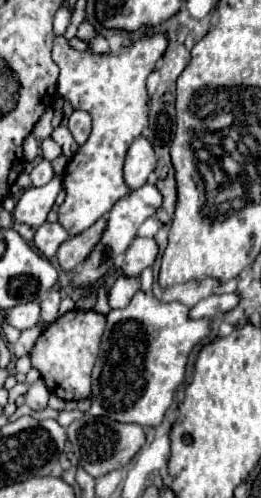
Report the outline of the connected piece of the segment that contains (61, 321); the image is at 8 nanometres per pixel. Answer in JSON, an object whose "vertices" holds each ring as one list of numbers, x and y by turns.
{"vertices":[[71,310,59,316,37,338,31,350,31,364,41,372,47,388,63,400,85,400,91,396,91,370,99,356,105,316,93,310]]}

